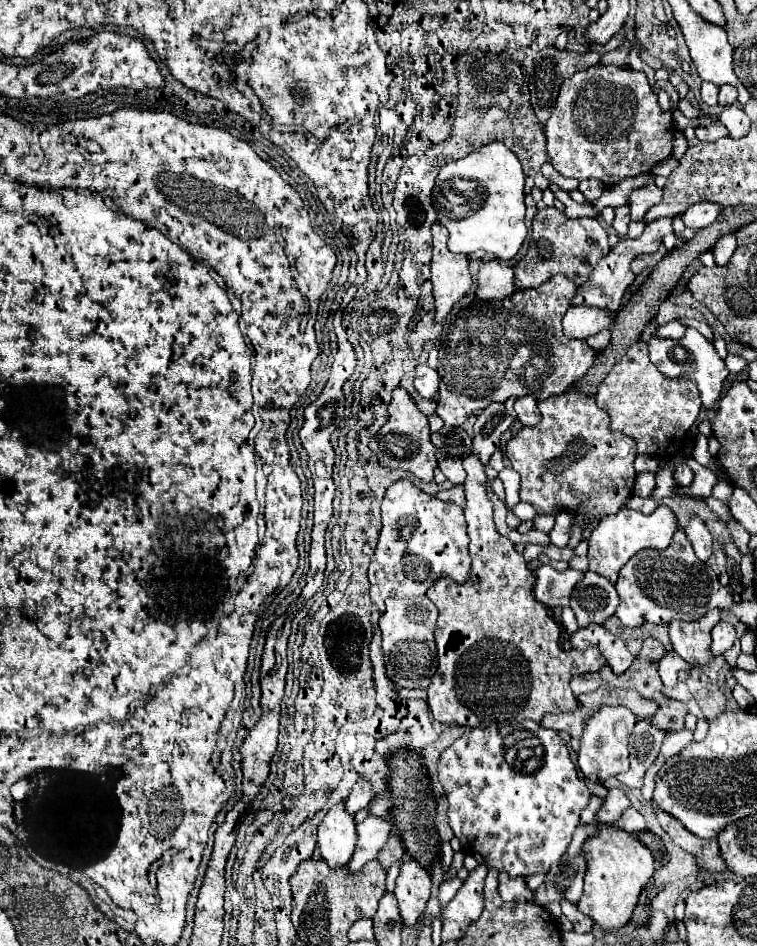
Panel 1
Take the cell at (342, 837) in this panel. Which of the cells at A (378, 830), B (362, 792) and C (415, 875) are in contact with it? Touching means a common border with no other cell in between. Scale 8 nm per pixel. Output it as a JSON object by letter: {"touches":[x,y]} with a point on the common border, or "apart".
{"A":{"touches":[356,844]},"B":{"touches":[346,809]},"C":"apart"}

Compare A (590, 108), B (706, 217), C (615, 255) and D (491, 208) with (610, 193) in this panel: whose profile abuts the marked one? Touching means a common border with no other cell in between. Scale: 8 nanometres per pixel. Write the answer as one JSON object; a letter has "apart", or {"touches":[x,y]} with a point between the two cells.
{"A":{"touches":[627,177]},"B":"apart","C":"apart","D":"apart"}

